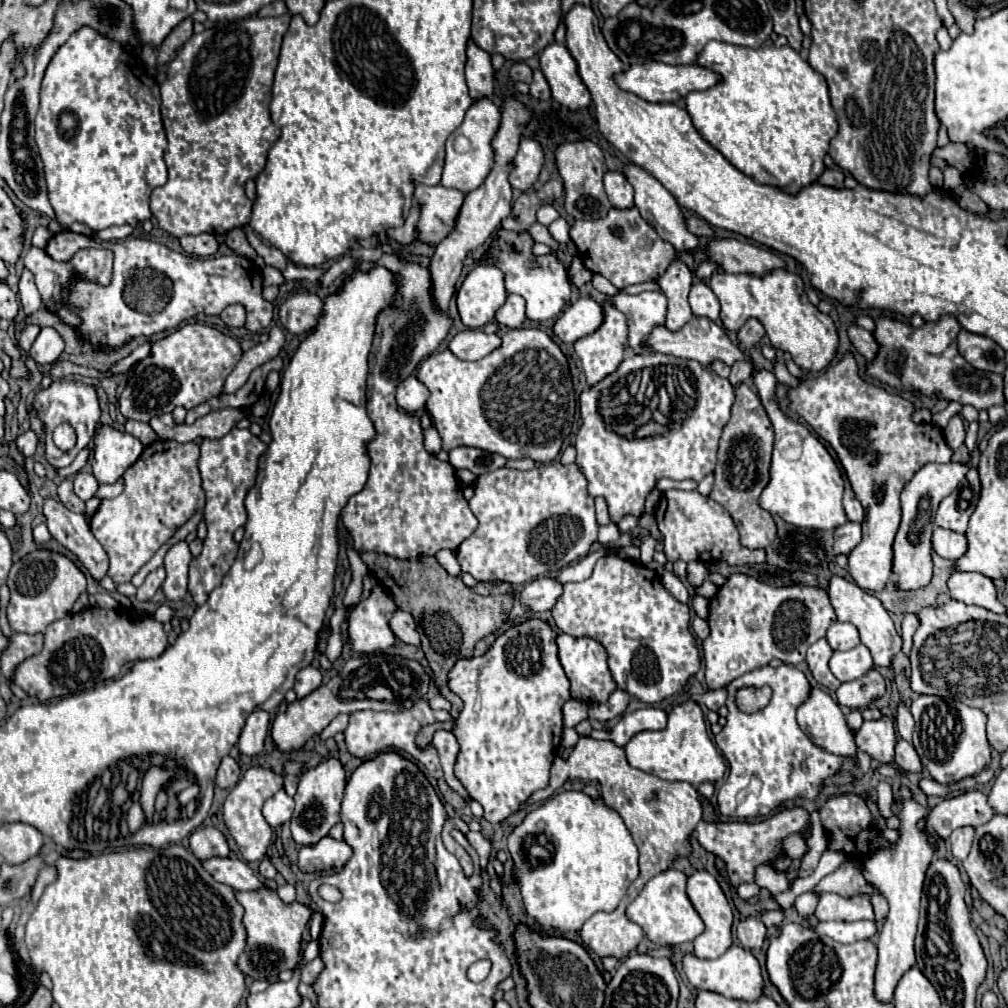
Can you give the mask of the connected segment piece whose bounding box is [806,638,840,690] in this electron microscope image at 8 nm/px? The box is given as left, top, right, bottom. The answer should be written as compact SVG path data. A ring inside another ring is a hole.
M820 638L818 642L814 642L810 648L808 648L808 666L812 670L812 676L828 690L836 690L840 686L840 680L830 672L828 668L828 660L832 656L832 648L828 644L826 638Z

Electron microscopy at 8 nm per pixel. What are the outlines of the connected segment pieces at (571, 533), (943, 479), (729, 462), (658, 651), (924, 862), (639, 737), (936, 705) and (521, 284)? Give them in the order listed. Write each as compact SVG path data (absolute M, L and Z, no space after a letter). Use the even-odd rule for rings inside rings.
M538 464L536 468L522 472L512 468L500 468L478 476L474 484L474 496L470 498L470 510L478 518L478 528L456 550L456 560L462 570L476 580L504 580L512 584L526 584L532 578L556 576L574 560L586 556L596 542L598 524L594 512L594 500L588 494L588 480L576 464Z
M946 462L946 464L924 464L914 476L912 480L904 486L902 494L900 494L900 504L902 504L902 522L900 522L900 530L896 534L894 540L894 574L896 574L896 582L902 590L916 590L922 588L930 582L932 578L932 558L930 558L930 550L932 550L932 526L934 526L934 512L938 508L938 504L942 502L942 498L946 498L956 486L958 482L962 482L968 474L970 466L966 462Z
M738 384L734 388L734 404L732 416L722 430L720 446L718 446L718 460L714 468L714 486L710 498L722 504L728 514L732 516L738 532L740 532L740 546L744 548L766 548L776 538L776 524L772 514L764 510L758 500L766 484L770 482L770 462L772 462L772 444L774 432L772 424L758 400L758 394L750 390L746 384Z
M602 556L588 580L564 584L564 594L552 608L552 616L562 632L596 638L608 652L608 664L618 688L646 704L654 704L676 694L688 678L700 670L700 652L690 632L690 608L670 596L670 592L662 586L658 572L636 560Z
M900 788L900 796L896 800L902 800L904 810L898 814L902 820L902 836L898 842L892 844L886 852L874 852L874 856L866 856L866 860L860 862L862 874L888 898L890 912L888 918L878 934L878 964L876 964L876 978L874 978L874 994L880 1002L892 1002L894 990L898 980L906 970L910 970L916 964L914 956L914 936L916 936L916 924L918 924L918 908L920 908L920 896L922 896L922 884L926 878L926 870L932 862L934 848L926 842L926 832L916 830L916 822L928 814L924 806L914 802L910 798L910 792L906 788Z
M678 704L668 712L668 724L664 730L638 732L626 746L630 766L650 772L664 780L690 782L694 786L702 782L718 782L726 772L726 764L704 722L704 712L698 704Z
M918 696L910 712L916 720L914 726L914 738L912 744L924 764L924 768L930 772L930 776L940 782L958 782L962 778L974 776L984 770L990 762L990 744L986 738L986 714L982 710L970 708L958 700L952 698L940 698L940 696Z
M498 228L496 236L492 238L490 246L486 248L486 252L482 256L496 258L496 268L500 268L504 272L506 290L510 294L518 294L526 300L526 316L530 320L538 322L538 320L558 318L560 312L564 310L564 306L570 302L570 294L572 294L572 284L570 284L568 272L556 254L536 256L532 252L532 246L534 246L534 240L528 232L510 232L510 230Z

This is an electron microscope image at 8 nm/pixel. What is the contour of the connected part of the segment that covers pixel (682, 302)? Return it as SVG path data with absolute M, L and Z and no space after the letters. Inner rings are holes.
M682 260L670 262L668 270L658 280L660 288L668 298L668 312L666 312L666 328L678 330L686 322L692 320L692 310L688 304L688 292L692 286L692 272Z

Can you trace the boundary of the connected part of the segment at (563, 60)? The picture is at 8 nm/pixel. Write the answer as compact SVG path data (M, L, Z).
M556 42L550 44L550 48L544 48L540 54L540 68L552 88L552 98L558 104L570 112L580 112L592 104L590 92L578 76L576 60L564 44Z

